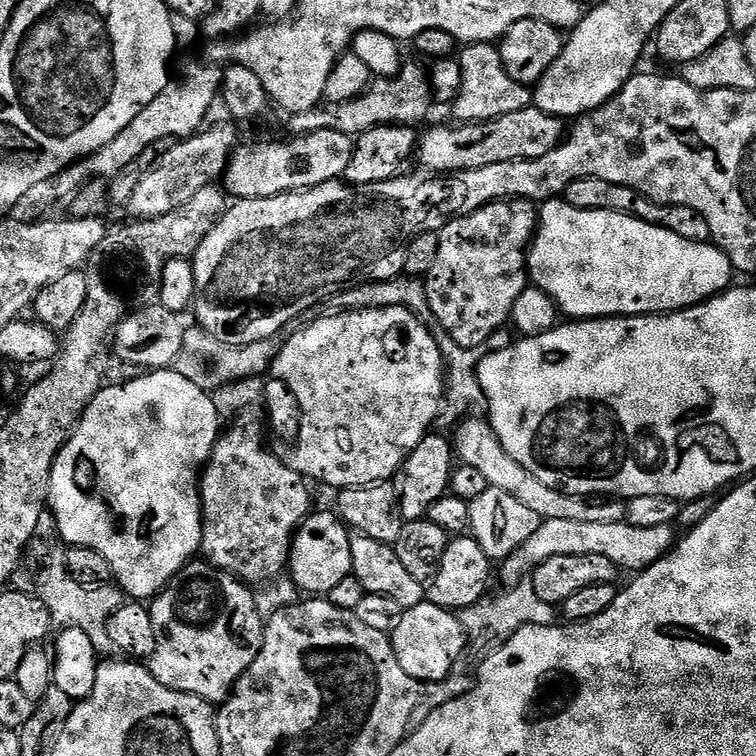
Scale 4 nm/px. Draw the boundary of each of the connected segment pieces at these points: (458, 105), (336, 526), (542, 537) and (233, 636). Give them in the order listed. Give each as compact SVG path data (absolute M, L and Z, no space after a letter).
M495 43L465 44L459 49L460 87L456 99L450 105L453 121L462 124L477 124L502 114L514 114L523 108L533 107L534 92L529 85L514 82L500 65L500 49Z
M331 511L318 512L309 514L296 529L288 549L287 575L292 575L293 582L308 592L304 594L327 594L352 571L349 529Z
M567 518L541 520L538 530L522 542L516 552L511 552L507 560L498 568L498 576L511 586L519 581L529 570L537 568L546 558L562 554L590 554L606 558L617 569L629 568L632 574L639 574L645 568L658 562L671 552L678 539L678 532L673 525L666 526L630 526L627 522L570 522Z
M200 558L185 564L182 571L173 576L161 592L156 593L150 611L156 635L156 649L150 658L153 678L170 690L201 696L209 702L220 702L227 697L232 685L260 653L264 641L263 627L252 628L252 623L258 620L253 589L229 572L221 572Z

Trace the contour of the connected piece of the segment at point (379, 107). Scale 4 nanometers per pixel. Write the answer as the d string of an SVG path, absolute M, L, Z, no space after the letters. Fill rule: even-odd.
M405 63L400 72L392 79L377 79L368 85L366 91L358 98L341 104L317 106L297 112L291 117L292 136L314 134L318 130L338 130L353 138L361 136L366 130L374 130L387 124L406 124L420 126L428 116L428 111L434 108L432 85L427 71L424 72L416 64Z

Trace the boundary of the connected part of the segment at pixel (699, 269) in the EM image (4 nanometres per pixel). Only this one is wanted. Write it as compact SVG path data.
M557 198L555 200L545 200L539 205L538 227L528 250L528 274L531 283L543 290L556 303L557 309L563 315L564 312L568 315L565 317L575 318L576 320L599 320L605 316L654 316L666 312L680 312L683 308L693 308L695 304L701 304L711 300L713 296L719 296L720 293L727 292L733 283L734 269L727 254L711 242L699 244L698 242L690 242L686 238L678 238L678 234L653 224L647 224L636 214L607 212L606 210L578 210L567 204L563 198Z

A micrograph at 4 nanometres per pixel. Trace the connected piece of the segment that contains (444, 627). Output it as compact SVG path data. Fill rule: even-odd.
M425 602L413 608L405 608L399 613L390 639L398 658L398 666L402 666L410 678L421 682L437 681L451 674L455 660L463 652L466 631L457 613L447 612L444 608Z

